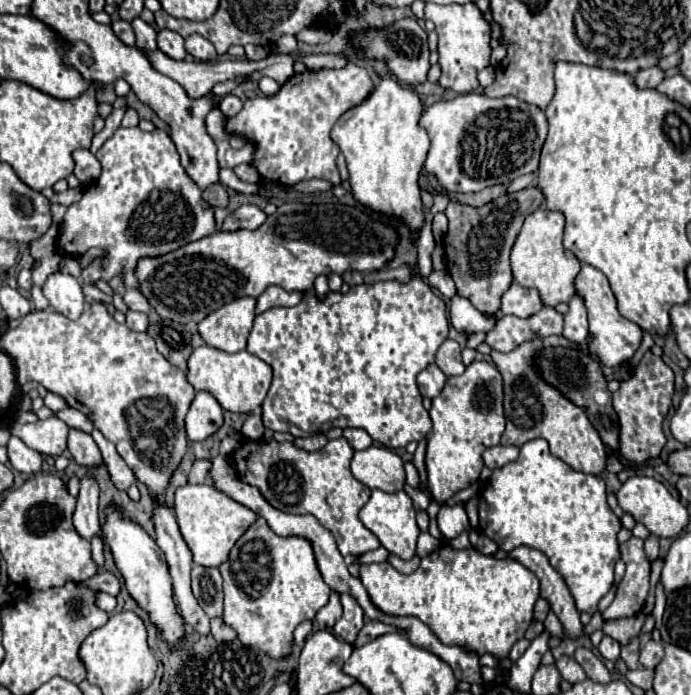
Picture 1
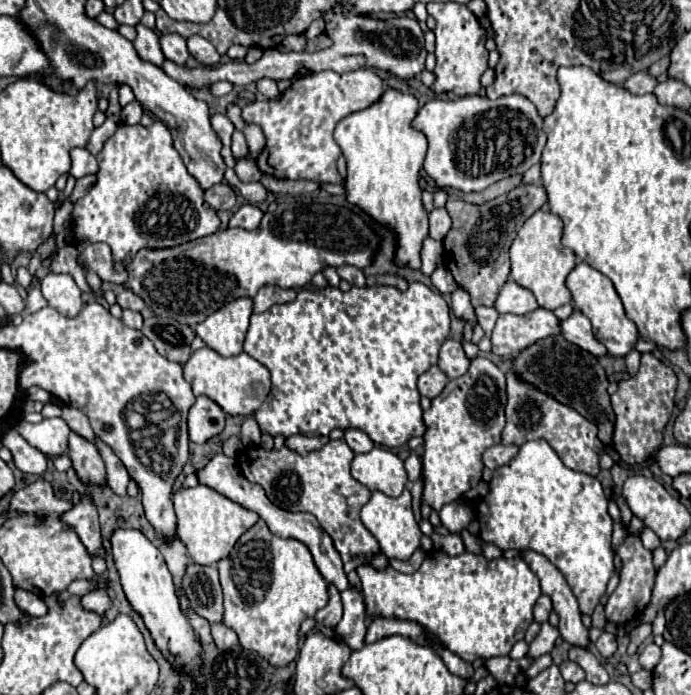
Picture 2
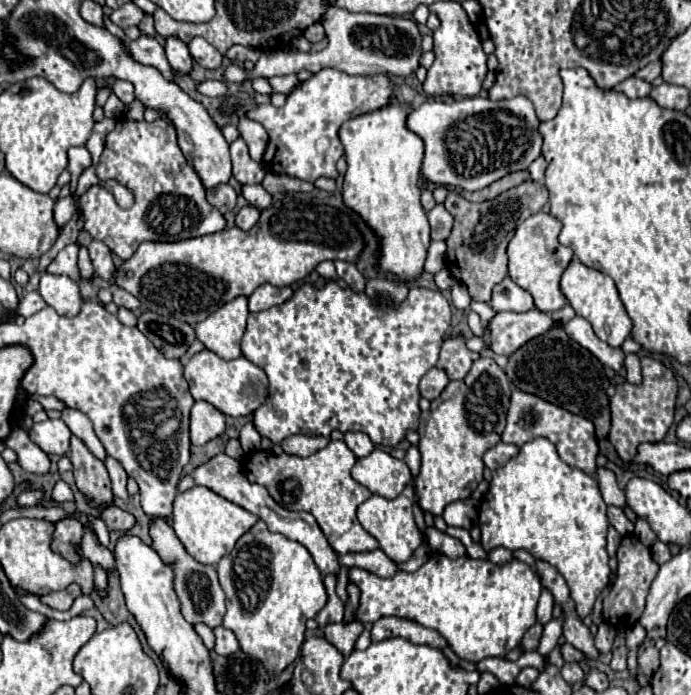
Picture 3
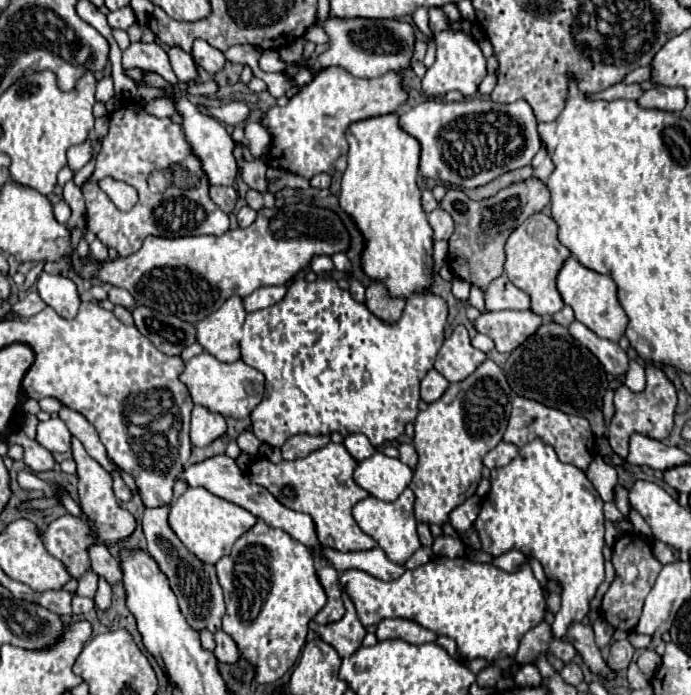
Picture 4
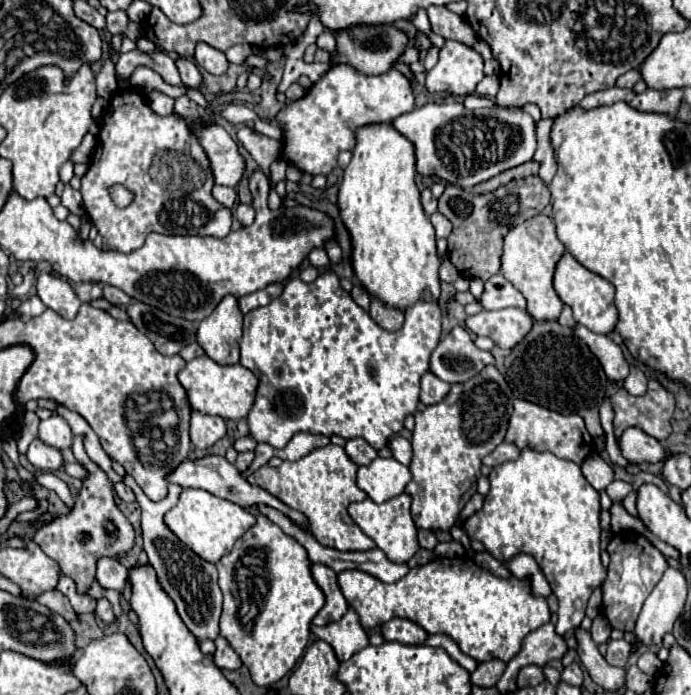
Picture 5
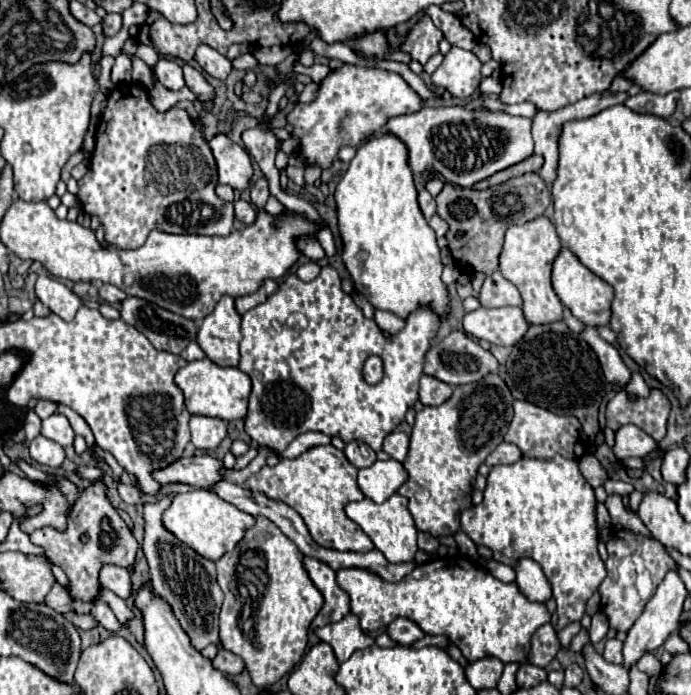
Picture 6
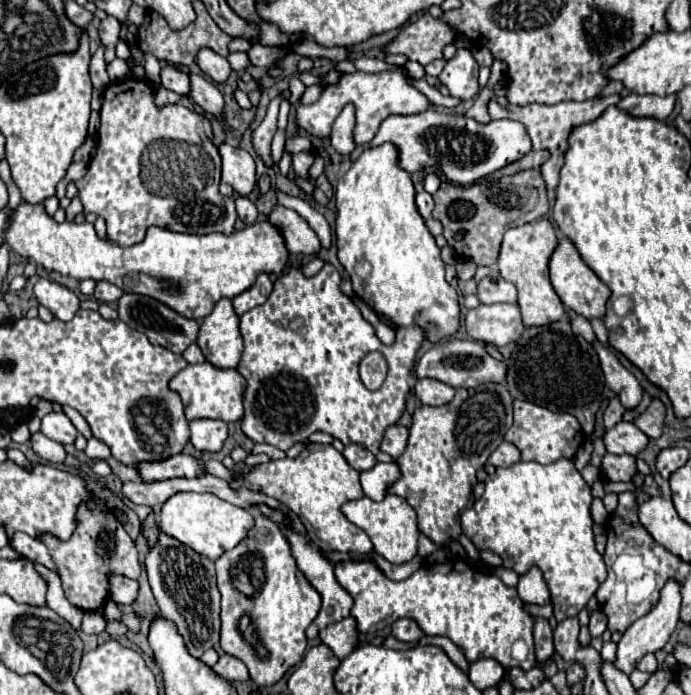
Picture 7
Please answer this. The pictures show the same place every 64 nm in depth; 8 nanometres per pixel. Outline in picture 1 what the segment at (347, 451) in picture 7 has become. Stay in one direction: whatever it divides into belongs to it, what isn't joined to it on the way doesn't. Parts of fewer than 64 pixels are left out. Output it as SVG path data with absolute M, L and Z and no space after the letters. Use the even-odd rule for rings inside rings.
M344 428L344 438L348 440L348 444L350 444L354 450L372 446L372 438L370 438L368 432L364 432L362 428Z

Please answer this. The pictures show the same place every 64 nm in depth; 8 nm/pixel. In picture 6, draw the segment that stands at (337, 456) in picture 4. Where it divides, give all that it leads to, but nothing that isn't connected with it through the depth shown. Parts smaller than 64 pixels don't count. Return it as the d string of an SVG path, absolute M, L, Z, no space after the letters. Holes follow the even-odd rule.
M328 444L310 448L294 460L280 460L280 464L276 464L274 468L264 466L258 474L248 480L248 488L252 492L262 492L268 498L280 500L294 508L302 516L316 544L334 550L368 552L374 548L374 542L344 512L344 506L348 502L364 498L362 490L356 484L356 474L358 468L348 462L344 452Z

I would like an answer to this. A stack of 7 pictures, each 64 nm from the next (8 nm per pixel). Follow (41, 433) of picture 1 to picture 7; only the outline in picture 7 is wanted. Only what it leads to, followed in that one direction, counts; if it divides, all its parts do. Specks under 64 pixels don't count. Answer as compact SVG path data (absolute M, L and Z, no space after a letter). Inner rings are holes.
M50 412L48 416L44 416L40 432L60 444L74 444L78 434L64 412Z

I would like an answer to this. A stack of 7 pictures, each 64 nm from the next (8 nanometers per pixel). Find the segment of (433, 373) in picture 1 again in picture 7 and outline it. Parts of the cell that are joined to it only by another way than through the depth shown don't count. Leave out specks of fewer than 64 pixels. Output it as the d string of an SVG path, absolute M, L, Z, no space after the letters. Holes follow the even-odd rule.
M420 378L416 382L416 396L420 398L422 404L428 404L428 406L448 404L454 398L454 392L456 390L452 386L434 378Z

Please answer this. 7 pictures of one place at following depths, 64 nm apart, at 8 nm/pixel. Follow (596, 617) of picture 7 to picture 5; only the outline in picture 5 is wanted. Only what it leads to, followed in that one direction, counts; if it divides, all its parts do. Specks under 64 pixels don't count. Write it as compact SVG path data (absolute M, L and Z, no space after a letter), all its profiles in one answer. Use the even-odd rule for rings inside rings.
M598 616L598 618L594 618L590 632L592 632L592 640L594 640L596 644L604 644L604 642L610 640L612 626L608 624L608 620L606 620L604 616Z

